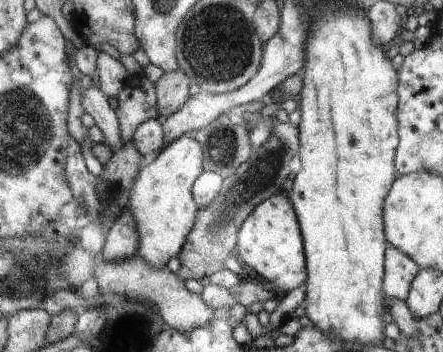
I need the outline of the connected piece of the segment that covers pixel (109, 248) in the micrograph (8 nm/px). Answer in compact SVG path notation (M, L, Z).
M127 209L105 235L101 253L107 260L123 260L139 252L139 233L133 215Z

